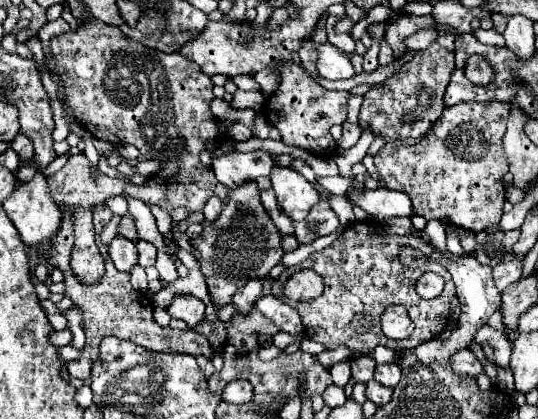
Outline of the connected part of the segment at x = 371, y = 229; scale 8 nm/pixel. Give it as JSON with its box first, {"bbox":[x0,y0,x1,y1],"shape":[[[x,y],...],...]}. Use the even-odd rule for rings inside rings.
{"bbox":[273,221,455,355],"shape":[[[365,221],[365,223],[353,223],[349,225],[343,235],[335,239],[335,243],[319,253],[311,253],[303,263],[287,267],[277,281],[273,281],[273,295],[277,299],[283,297],[283,283],[299,269],[313,269],[319,273],[325,281],[325,291],[321,297],[309,301],[309,303],[299,303],[293,301],[293,309],[301,315],[305,335],[317,343],[323,343],[325,349],[335,349],[339,345],[349,347],[355,355],[369,355],[375,347],[385,345],[389,349],[413,349],[419,343],[425,343],[433,337],[437,337],[449,321],[449,305],[451,299],[455,297],[455,285],[449,277],[449,273],[435,261],[427,261],[425,267],[419,269],[409,269],[399,263],[399,251],[401,247],[415,247],[423,255],[431,253],[431,247],[421,241],[413,239],[413,235],[407,237],[397,237],[389,235],[383,231],[383,225],[377,221]],[[433,271],[439,273],[445,279],[445,289],[439,297],[427,301],[421,299],[415,293],[415,283],[419,275]],[[389,305],[403,305],[409,311],[409,317],[415,323],[415,331],[411,333],[409,339],[395,341],[383,335],[381,331],[381,315]]]}

